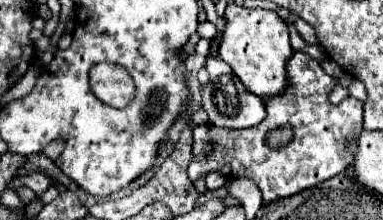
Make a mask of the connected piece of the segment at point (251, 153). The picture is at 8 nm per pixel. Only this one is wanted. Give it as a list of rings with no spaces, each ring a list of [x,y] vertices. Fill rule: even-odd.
[[[297,51],[289,59],[287,75],[289,87],[283,95],[267,99],[267,117],[263,123],[241,131],[219,129],[213,125],[193,127],[195,143],[193,163],[189,165],[191,181],[213,171],[219,171],[225,177],[249,177],[259,185],[263,201],[271,203],[327,181],[353,163],[351,147],[355,147],[363,131],[363,103],[351,97],[333,105],[329,93],[337,85],[335,79],[321,69],[319,61],[303,51]],[[281,125],[291,125],[295,137],[283,149],[269,149],[265,145],[265,135]]]

